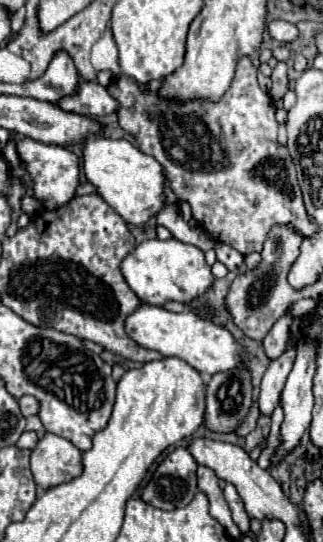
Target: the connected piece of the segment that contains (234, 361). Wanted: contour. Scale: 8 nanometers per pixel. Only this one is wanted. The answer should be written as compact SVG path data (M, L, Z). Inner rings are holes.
M146 302L128 316L126 322L128 336L148 350L158 350L164 356L176 356L196 368L202 376L214 376L218 372L228 372L232 368L244 368L248 364L246 348L224 328L208 318L200 318L190 310L180 314L168 312L162 306L148 306Z

